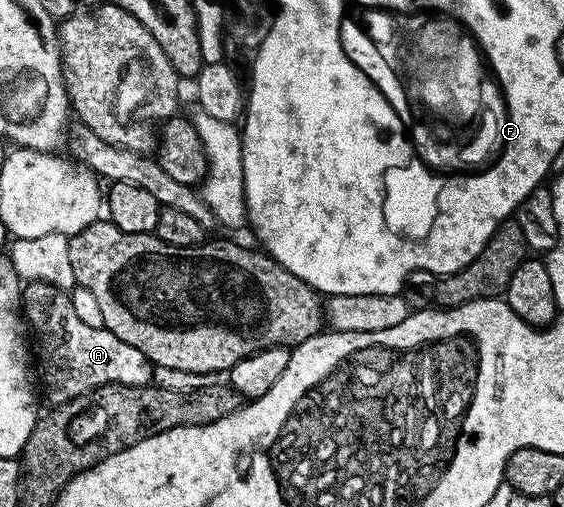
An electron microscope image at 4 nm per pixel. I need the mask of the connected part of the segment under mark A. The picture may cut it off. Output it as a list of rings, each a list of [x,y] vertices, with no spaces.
[[[26,282],[22,289],[22,311],[27,325],[32,326],[38,334],[38,342],[34,344],[36,360],[40,362],[40,370],[47,390],[50,392],[51,401],[62,403],[82,395],[88,390],[98,386],[121,385],[121,386],[147,386],[152,381],[154,372],[153,363],[147,361],[142,352],[124,340],[116,336],[106,327],[93,328],[88,324],[81,323],[80,316],[72,307],[69,293],[55,288],[47,282]]]

